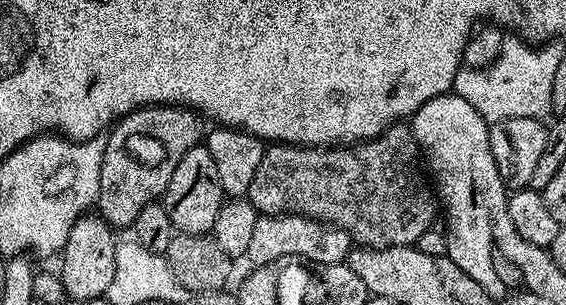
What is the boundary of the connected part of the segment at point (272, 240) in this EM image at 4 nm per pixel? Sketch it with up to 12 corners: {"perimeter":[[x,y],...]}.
{"perimeter":[[260,215],[252,268],[281,257],[341,263],[353,240],[307,215]]}

